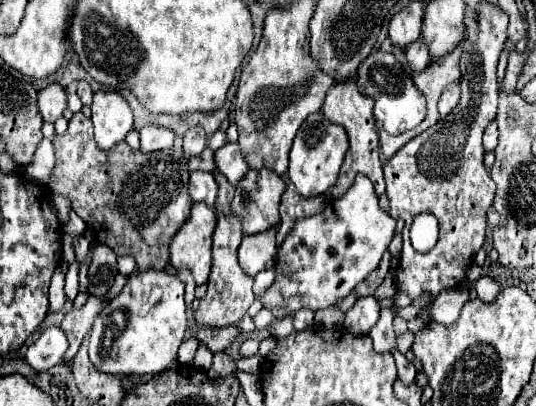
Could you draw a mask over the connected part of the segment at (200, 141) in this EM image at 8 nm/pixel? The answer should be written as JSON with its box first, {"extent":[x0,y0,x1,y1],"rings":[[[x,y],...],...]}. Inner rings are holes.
{"extent":[183,126,207,156],"rings":[[[193,126],[187,130],[185,140],[183,140],[183,150],[185,156],[197,156],[203,152],[203,148],[207,146],[207,136],[205,130],[201,126]]]}

